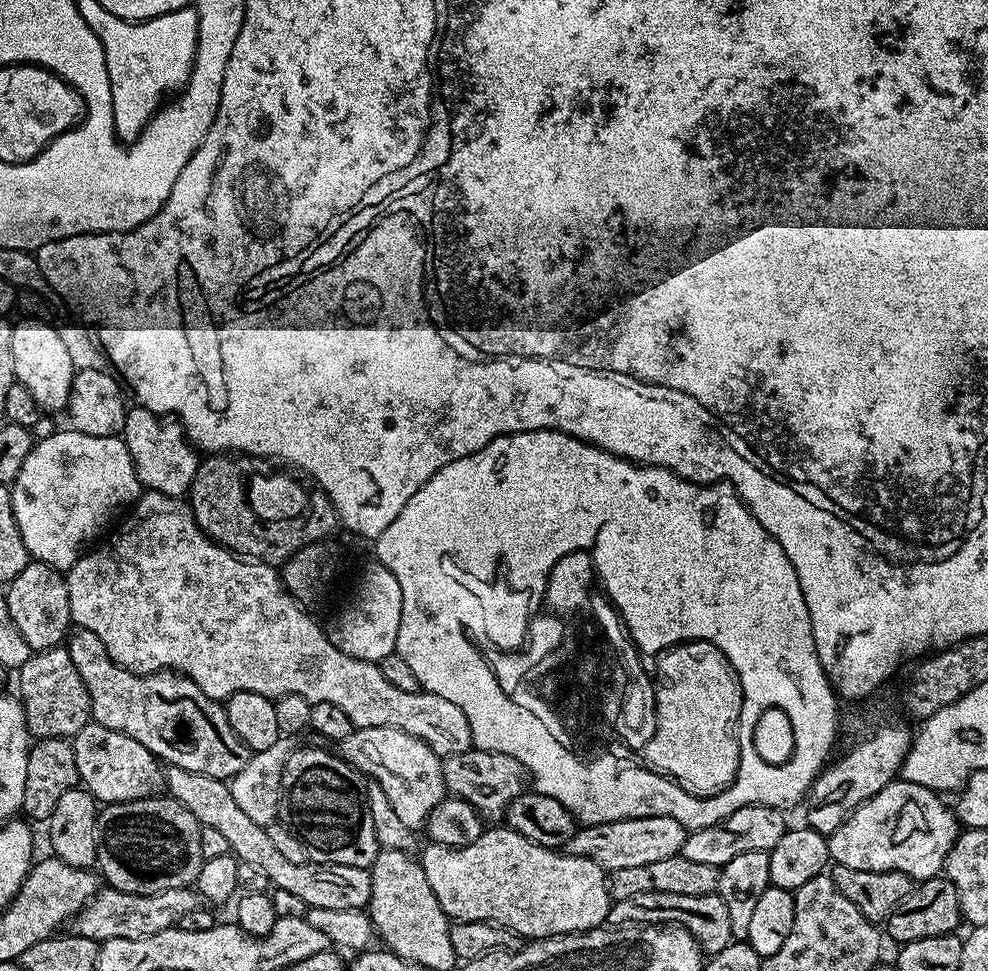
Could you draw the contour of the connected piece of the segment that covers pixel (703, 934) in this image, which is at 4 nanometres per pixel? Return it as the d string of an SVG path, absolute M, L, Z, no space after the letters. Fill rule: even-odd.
M634 894L634 898L622 898L613 903L607 923L612 926L639 926L659 924L685 928L697 940L705 953L711 954L733 943L730 930L730 910L719 894L695 896L694 894Z

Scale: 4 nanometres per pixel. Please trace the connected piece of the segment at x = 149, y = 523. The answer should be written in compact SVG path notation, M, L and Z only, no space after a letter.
M145 491L140 499L131 505L127 515L119 521L119 524L121 524L120 529L116 532L116 536L110 537L101 548L93 547L91 550L88 550L93 550L93 552L85 551L80 559L66 572L68 589L70 590L70 614L72 615L73 625L76 628L85 628L94 634L98 634L98 639L102 641L102 646L106 646L106 654L110 654L110 658L118 666L130 670L136 676L148 676L152 672L171 670L181 676L188 676L200 687L202 694L206 694L210 698L221 702L227 701L229 696L239 692L253 692L254 694L262 694L263 696L273 698L286 695L300 695L308 700L311 705L318 702L331 702L333 706L339 706L350 717L353 729L373 728L374 726L397 728L414 738L418 738L422 742L426 742L436 751L437 756L441 758L462 754L473 747L470 722L466 722L466 714L462 714L462 710L458 710L458 706L454 706L454 702L449 702L446 698L442 698L433 692L398 690L392 683L386 682L386 678L382 678L382 670L379 663L363 660L362 658L354 658L353 656L346 655L342 650L338 650L338 646L334 646L331 635L325 629L323 632L304 613L307 611L286 591L281 573L273 565L249 562L247 559L237 556L235 552L229 552L227 548L222 547L220 544L215 544L198 526L198 522L192 513L192 505L188 503L187 499L171 496L170 494Z

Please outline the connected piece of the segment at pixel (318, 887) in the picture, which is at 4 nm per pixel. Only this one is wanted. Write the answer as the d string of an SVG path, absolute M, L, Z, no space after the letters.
M169 767L164 774L166 792L171 799L176 800L202 826L211 826L226 838L228 850L239 862L251 862L259 866L270 878L273 889L281 888L302 898L308 908L321 908L322 910L350 910L358 908L367 909L372 889L372 873L369 869L358 866L338 866L337 864L299 864L290 862L279 852L274 842L270 842L267 827L251 818L234 802L234 794L229 781L210 778L206 774L198 774L194 770L182 770Z

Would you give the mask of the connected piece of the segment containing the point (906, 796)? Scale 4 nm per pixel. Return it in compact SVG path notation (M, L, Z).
M897 778L885 788L878 790L864 804L858 807L828 837L828 855L833 865L850 866L850 870L878 870L879 872L901 872L911 876L913 881L931 880L944 871L944 863L954 846L962 828L951 807L943 804L941 797L926 786Z

